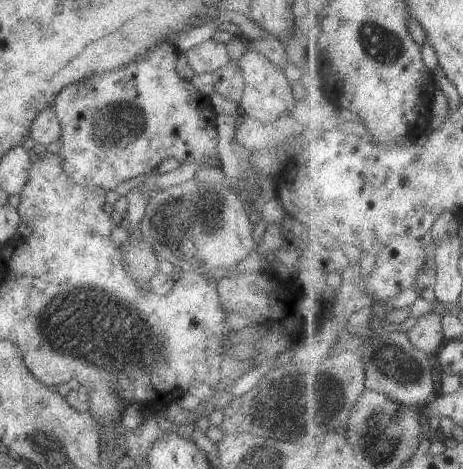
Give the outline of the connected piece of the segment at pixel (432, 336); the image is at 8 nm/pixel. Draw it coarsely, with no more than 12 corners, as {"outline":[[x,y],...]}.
{"outline":[[430,311],[407,332],[431,357],[446,341],[442,316]]}

